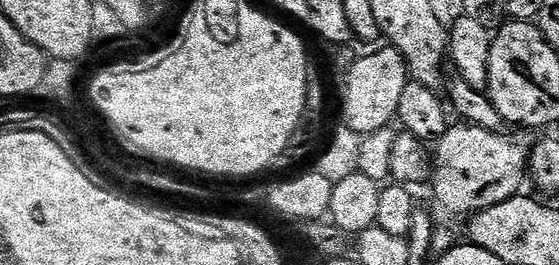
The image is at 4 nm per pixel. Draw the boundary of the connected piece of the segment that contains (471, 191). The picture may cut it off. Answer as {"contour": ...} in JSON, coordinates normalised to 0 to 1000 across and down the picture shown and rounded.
{"contour":[[[823,460],[800,479],[773,558],[773,691],[776,687],[776,755],[805,815],[839,823],[852,800],[864,800],[909,747],[928,736],[936,721],[936,679],[945,657],[943,547],[925,543],[911,528],[898,498],[866,491],[848,468]]]}

